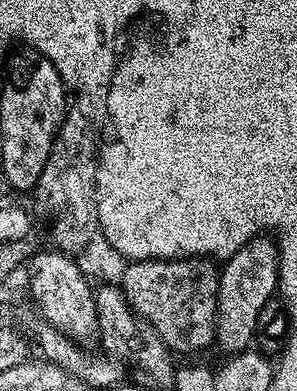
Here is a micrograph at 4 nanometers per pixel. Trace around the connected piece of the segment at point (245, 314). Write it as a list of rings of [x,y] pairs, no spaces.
[[[259,236],[244,244],[240,252],[225,259],[218,276],[218,329],[216,342],[223,346],[227,355],[241,354],[243,350],[251,349],[255,345],[254,333],[256,320],[260,316],[260,308],[268,304],[270,298],[275,297],[280,286],[280,263],[278,260],[278,244],[273,237]]]

